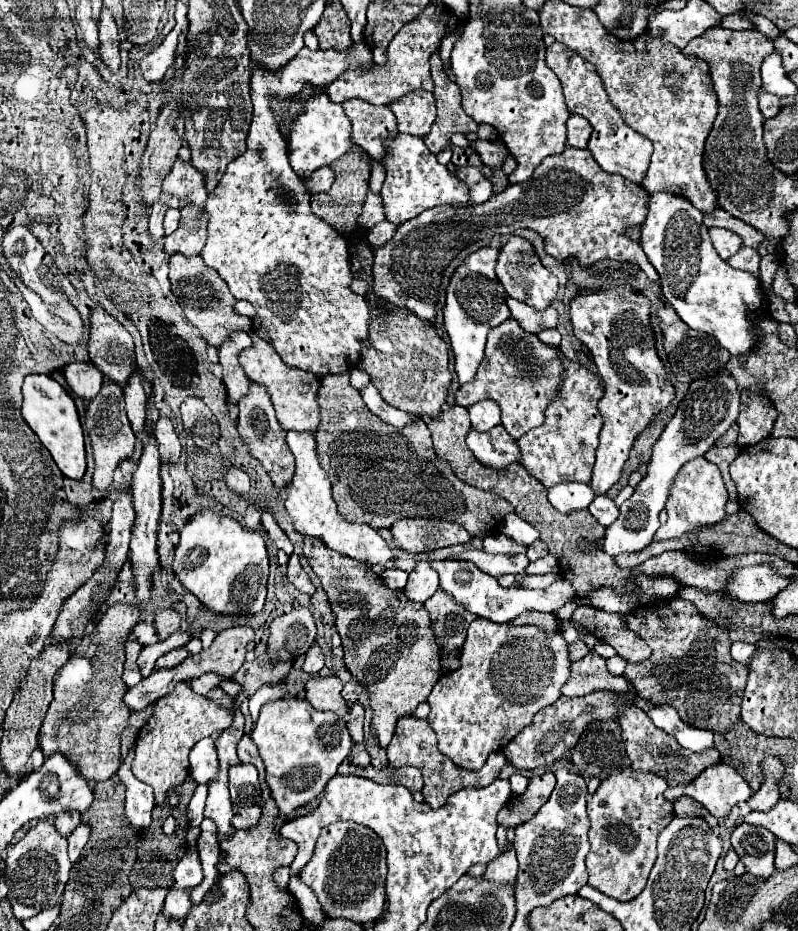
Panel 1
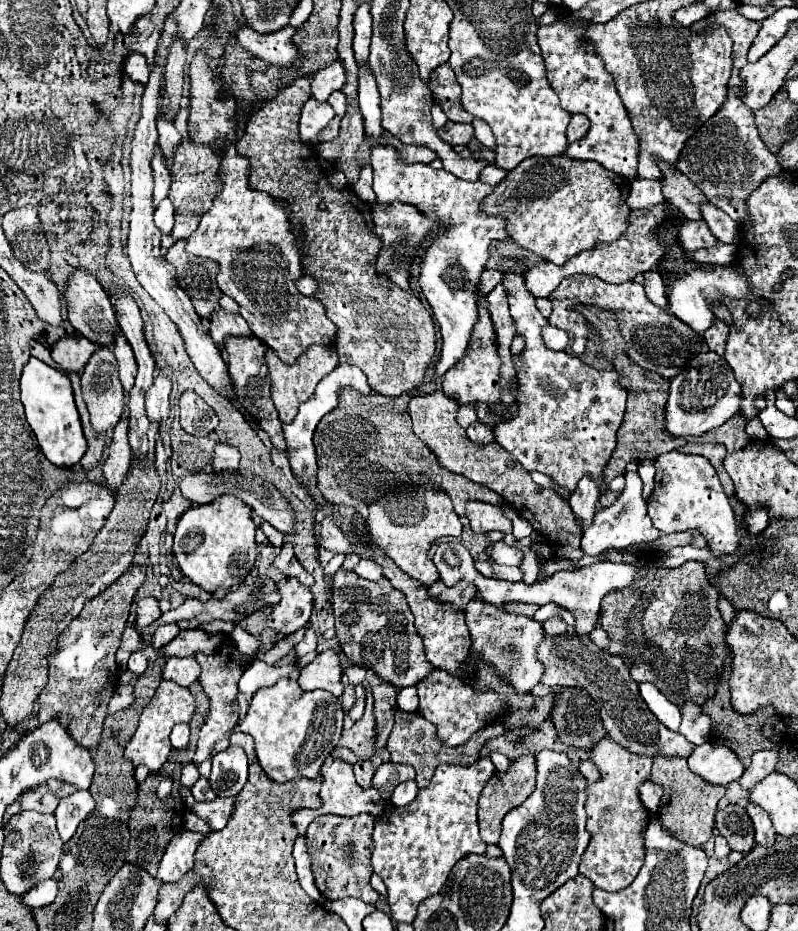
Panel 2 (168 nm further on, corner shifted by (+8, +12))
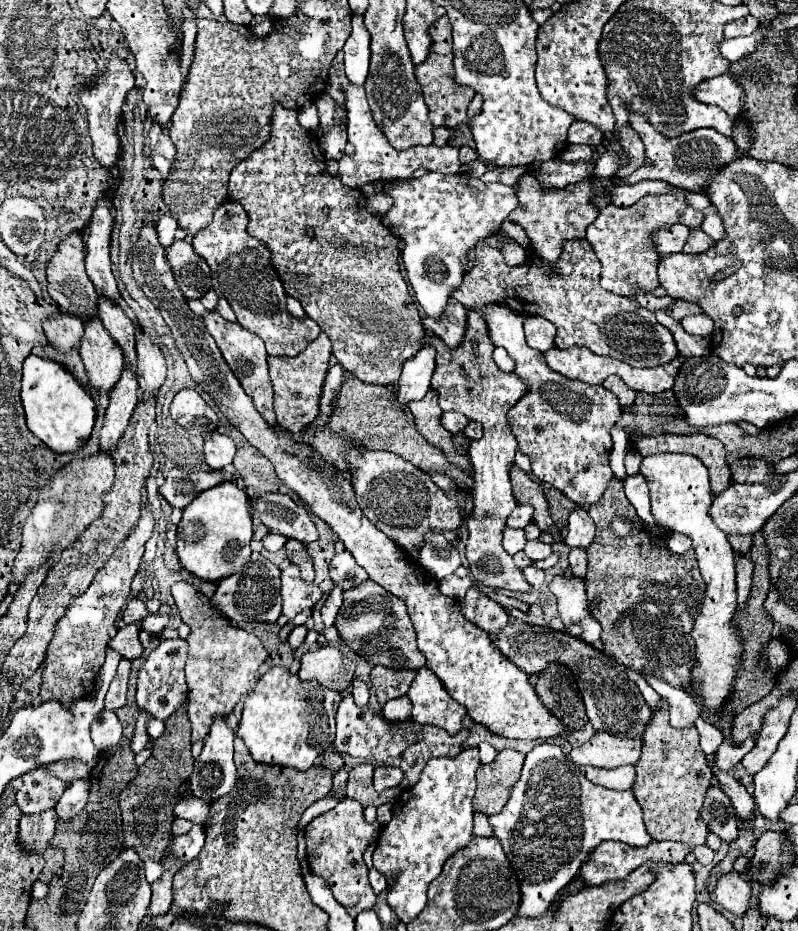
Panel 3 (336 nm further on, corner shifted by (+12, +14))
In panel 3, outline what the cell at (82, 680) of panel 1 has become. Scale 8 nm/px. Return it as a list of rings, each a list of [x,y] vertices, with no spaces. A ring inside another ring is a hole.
[[[147,506],[141,510],[141,520],[117,548],[115,556],[97,572],[97,576],[91,582],[91,588],[85,590],[73,604],[69,604],[65,616],[59,620],[53,640],[47,648],[47,658],[45,658],[45,670],[43,670],[43,682],[41,682],[41,698],[43,702],[57,700],[65,708],[71,708],[73,702],[81,698],[89,698],[89,690],[83,686],[85,682],[95,684],[101,666],[105,664],[105,652],[107,652],[107,642],[111,638],[111,632],[115,630],[115,620],[125,606],[129,592],[131,592],[131,580],[139,570],[145,542],[149,540],[153,532],[153,516]]]

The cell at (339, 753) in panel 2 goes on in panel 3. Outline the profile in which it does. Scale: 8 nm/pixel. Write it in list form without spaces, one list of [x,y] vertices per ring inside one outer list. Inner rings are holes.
[[[327,752],[325,758],[323,758],[323,764],[325,764],[329,770],[333,770],[333,772],[337,772],[337,770],[341,770],[341,768],[345,766],[343,756],[339,756],[337,752]]]

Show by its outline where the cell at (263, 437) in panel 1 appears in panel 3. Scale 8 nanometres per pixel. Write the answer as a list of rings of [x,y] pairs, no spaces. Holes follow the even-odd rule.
[[[207,312],[203,318],[205,318],[207,330],[215,338],[215,342],[217,342],[223,358],[227,360],[229,368],[233,370],[233,374],[241,382],[243,390],[253,398],[257,412],[267,420],[269,426],[275,426],[277,422],[275,422],[275,412],[273,412],[273,390],[271,390],[269,366],[267,366],[267,350],[265,350],[263,340],[259,336],[253,336],[251,332],[247,332],[241,324],[227,322],[225,318],[217,316],[217,312]]]

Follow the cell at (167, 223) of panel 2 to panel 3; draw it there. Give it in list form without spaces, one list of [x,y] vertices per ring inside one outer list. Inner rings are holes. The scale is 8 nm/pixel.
[[[161,214],[159,222],[157,222],[157,234],[159,234],[159,242],[163,246],[171,246],[173,244],[175,228],[177,228],[177,220],[171,214]]]

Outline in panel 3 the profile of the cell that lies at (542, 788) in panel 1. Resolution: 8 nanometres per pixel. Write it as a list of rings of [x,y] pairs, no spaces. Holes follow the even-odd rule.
[[[501,750],[495,762],[481,764],[477,770],[477,792],[473,810],[485,816],[501,812],[511,798],[513,784],[519,778],[525,754],[517,750]]]

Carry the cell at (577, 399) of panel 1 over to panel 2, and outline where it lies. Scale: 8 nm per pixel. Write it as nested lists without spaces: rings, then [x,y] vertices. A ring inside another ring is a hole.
[[[505,274],[503,284],[509,290],[509,314],[513,316],[515,336],[525,338],[525,348],[517,362],[519,408],[513,418],[501,420],[495,426],[495,440],[511,452],[527,472],[543,472],[569,492],[577,488],[577,482],[585,474],[593,474],[603,494],[607,490],[607,484],[603,484],[603,468],[615,448],[615,434],[623,422],[627,390],[619,386],[615,370],[599,372],[577,356],[545,348],[541,326],[545,326],[547,320],[535,308],[535,296],[525,288],[525,278],[521,274]]]

